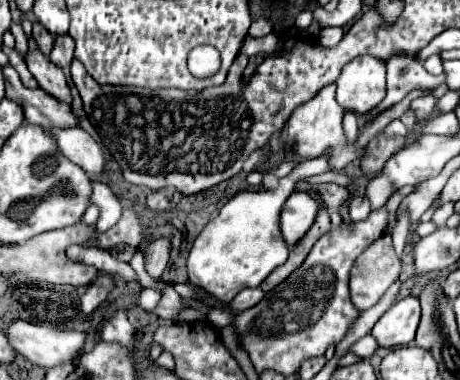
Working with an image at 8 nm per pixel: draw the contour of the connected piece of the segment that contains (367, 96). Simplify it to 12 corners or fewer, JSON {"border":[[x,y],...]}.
{"border":[[357,57],[337,79],[337,103],[357,115],[385,97],[385,63]]}

